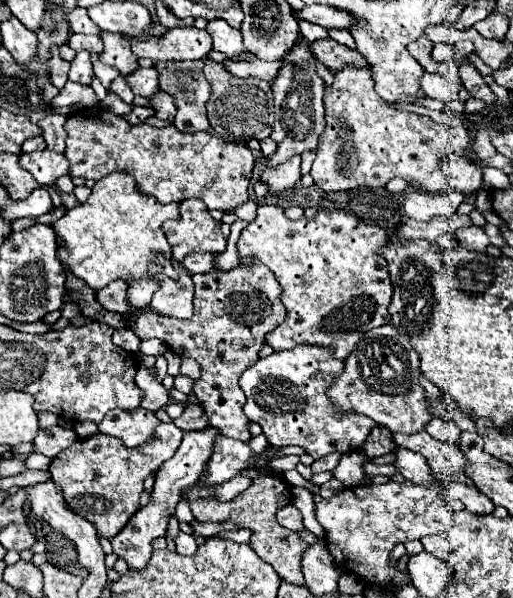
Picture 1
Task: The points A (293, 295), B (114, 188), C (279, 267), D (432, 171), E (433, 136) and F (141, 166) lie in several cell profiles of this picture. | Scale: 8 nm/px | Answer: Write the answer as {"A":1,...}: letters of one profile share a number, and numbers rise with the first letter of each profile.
{"A":1,"B":2,"C":1,"D":3,"E":3,"F":4}

